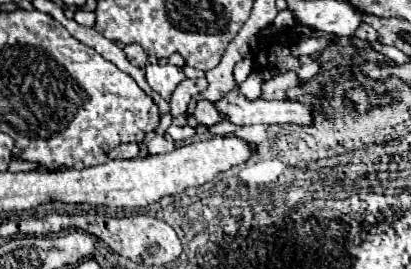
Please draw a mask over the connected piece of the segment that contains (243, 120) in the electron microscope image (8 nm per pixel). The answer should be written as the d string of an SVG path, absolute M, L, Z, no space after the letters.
M238 89L228 91L220 101L214 103L218 113L234 125L256 125L256 123L298 123L310 125L310 107L292 101L264 101L246 99Z

